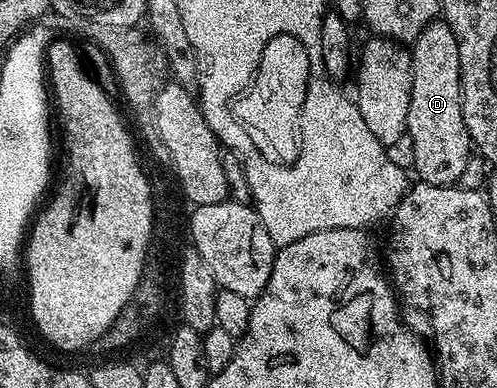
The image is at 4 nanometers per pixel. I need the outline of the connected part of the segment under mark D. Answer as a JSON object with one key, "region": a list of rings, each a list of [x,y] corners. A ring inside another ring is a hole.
{"region":[[[444,20],[429,22],[412,43],[410,71],[412,92],[406,133],[412,136],[412,145],[416,147],[413,173],[418,173],[417,177],[428,184],[455,185],[471,158],[472,143],[462,111],[460,48],[452,28]]]}

